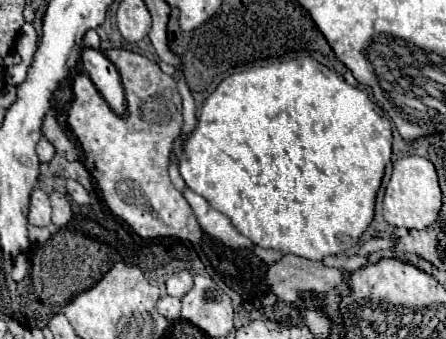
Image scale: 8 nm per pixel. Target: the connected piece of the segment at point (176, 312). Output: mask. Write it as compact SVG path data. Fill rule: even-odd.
M164 295L164 297L158 299L158 303L156 303L156 311L158 311L160 315L164 315L168 321L180 319L180 307L182 307L180 299L178 299L178 297L170 297L170 295Z

